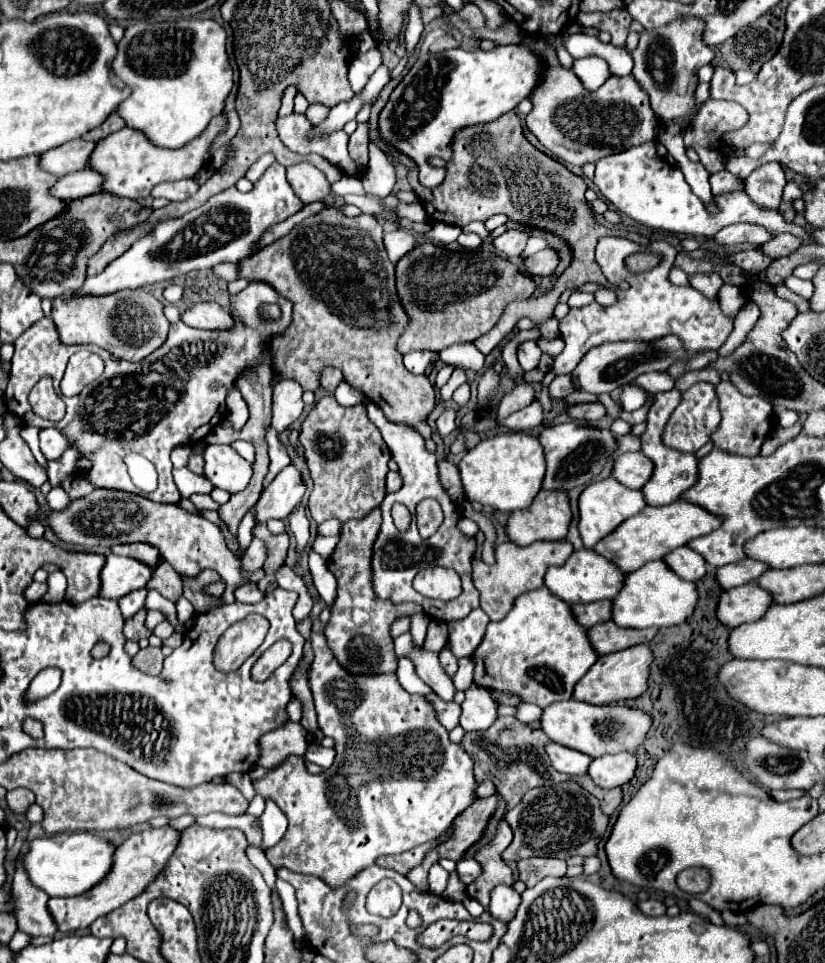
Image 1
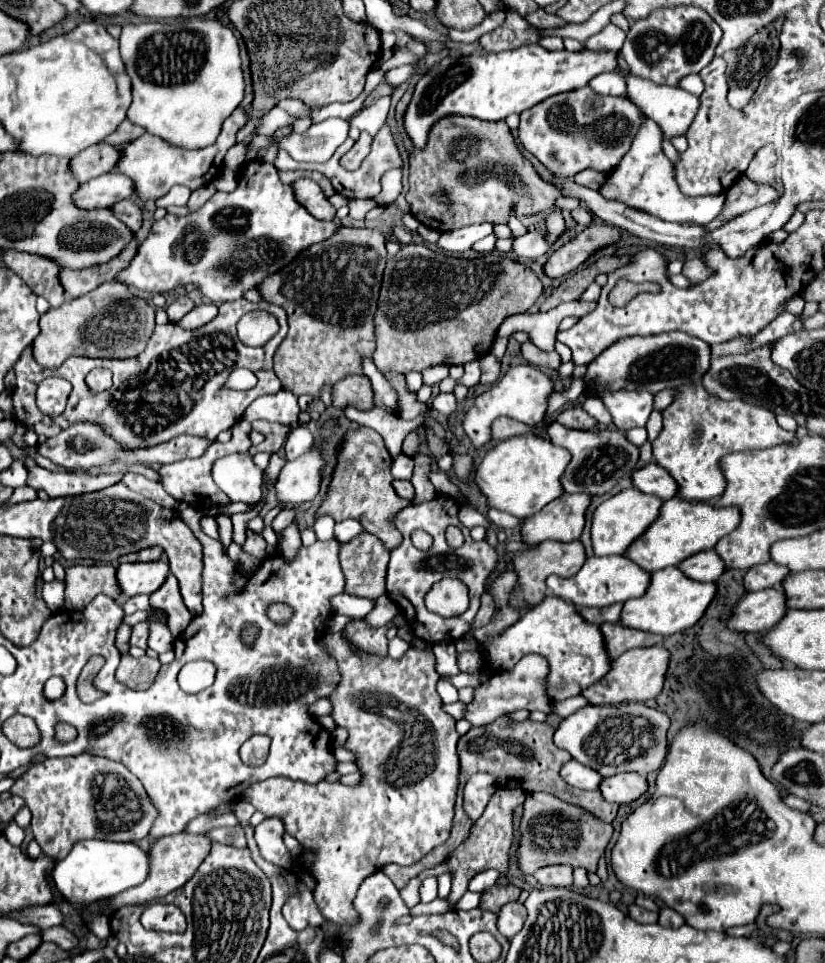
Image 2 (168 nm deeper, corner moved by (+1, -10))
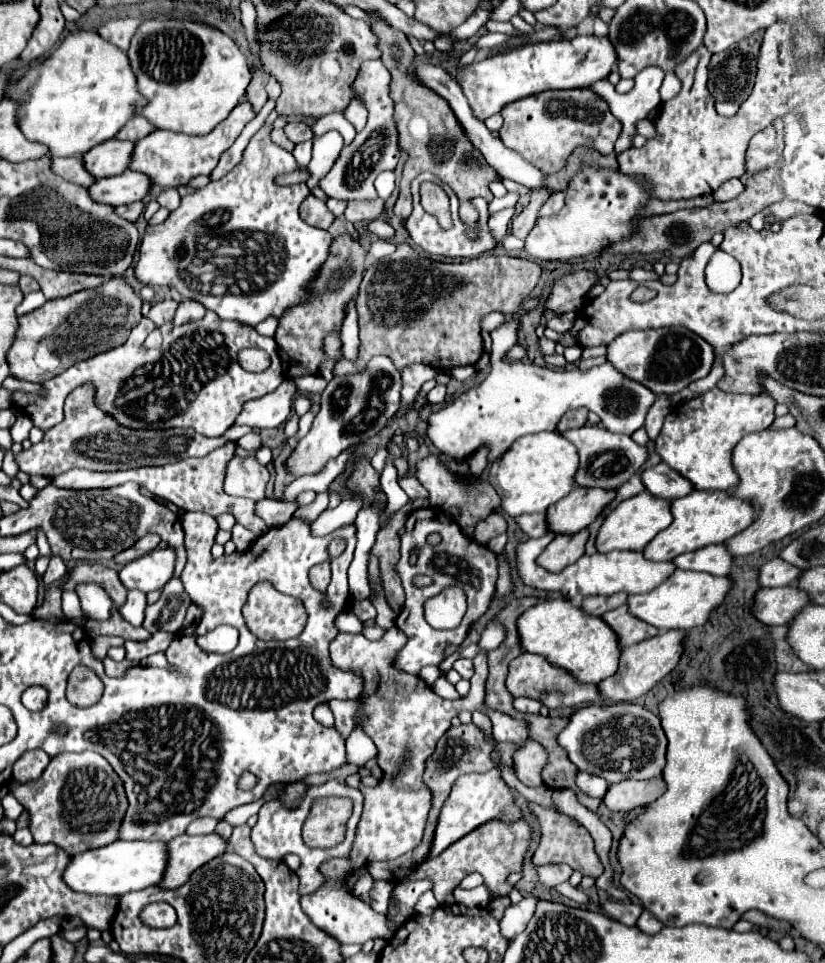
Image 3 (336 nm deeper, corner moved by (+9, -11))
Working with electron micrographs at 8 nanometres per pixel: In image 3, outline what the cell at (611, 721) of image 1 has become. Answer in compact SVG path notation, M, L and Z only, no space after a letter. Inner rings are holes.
M590 704L578 708L558 736L578 770L606 778L610 784L622 780L648 780L662 776L666 766L666 736L660 718L640 704Z

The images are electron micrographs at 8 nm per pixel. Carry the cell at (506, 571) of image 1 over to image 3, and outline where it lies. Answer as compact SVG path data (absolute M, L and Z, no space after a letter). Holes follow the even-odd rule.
M588 530L576 534L556 534L556 538L540 554L538 564L542 564L542 568L546 568L548 572L558 572L568 564L574 564L584 554L588 536Z

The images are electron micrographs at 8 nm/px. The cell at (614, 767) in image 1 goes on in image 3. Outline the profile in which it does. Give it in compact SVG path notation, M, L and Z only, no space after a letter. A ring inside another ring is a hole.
M662 778L654 780L624 780L612 784L604 796L604 804L616 812L630 812L640 806L650 806L666 792L666 782Z

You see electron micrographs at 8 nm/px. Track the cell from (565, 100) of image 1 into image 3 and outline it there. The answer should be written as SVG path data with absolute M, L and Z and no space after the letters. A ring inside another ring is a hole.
M590 88L550 90L530 98L520 98L506 104L500 114L504 118L504 124L498 130L502 144L518 152L544 174L562 170L566 158L576 146L590 146L602 154L610 154L622 130L620 120L610 112L608 104Z

